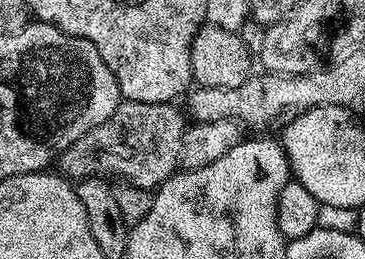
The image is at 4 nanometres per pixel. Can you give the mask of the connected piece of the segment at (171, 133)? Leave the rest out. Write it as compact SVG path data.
M123 99L107 120L88 130L88 134L84 134L70 149L62 153L60 164L74 178L118 176L114 178L141 188L156 190L169 176L179 171L183 163L182 147L187 127L187 113L177 103Z

